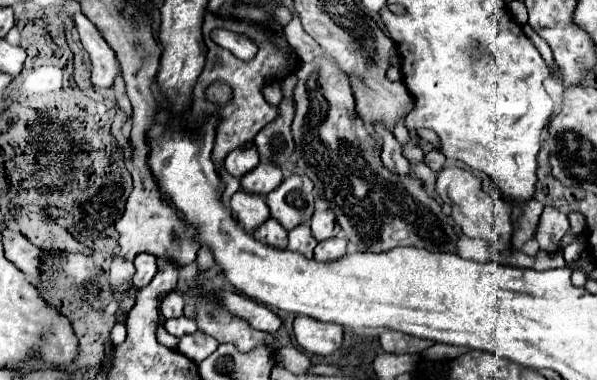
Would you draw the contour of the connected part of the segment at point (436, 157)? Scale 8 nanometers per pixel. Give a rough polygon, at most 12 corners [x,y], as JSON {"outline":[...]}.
{"outline":[[437,150],[425,154],[425,162],[433,172],[445,166],[445,156]]}

